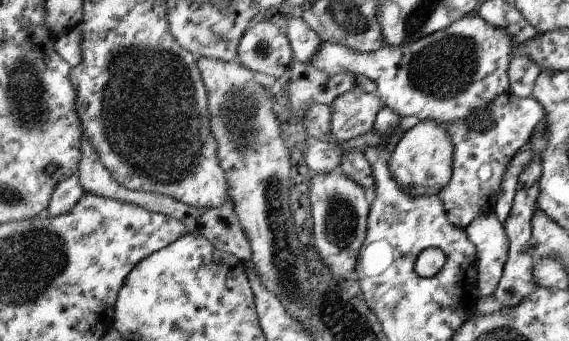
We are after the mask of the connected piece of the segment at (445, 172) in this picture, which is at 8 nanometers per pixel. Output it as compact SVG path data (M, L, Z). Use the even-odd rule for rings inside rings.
M419 121L404 133L394 146L388 159L388 167L396 183L412 197L438 196L454 175L455 145L446 131L447 126L436 121Z

